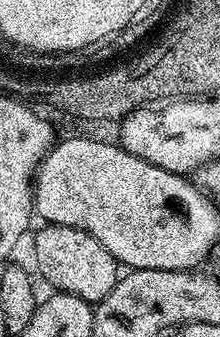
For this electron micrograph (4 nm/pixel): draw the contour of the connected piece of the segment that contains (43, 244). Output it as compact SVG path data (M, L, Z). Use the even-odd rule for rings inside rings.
M54 225L40 226L40 231L35 235L35 267L39 275L56 292L64 291L70 295L81 297L86 303L100 303L104 297L113 289L113 285L119 280L121 274L120 264L107 252L105 245L97 241L89 233L85 233L76 227L57 227Z

